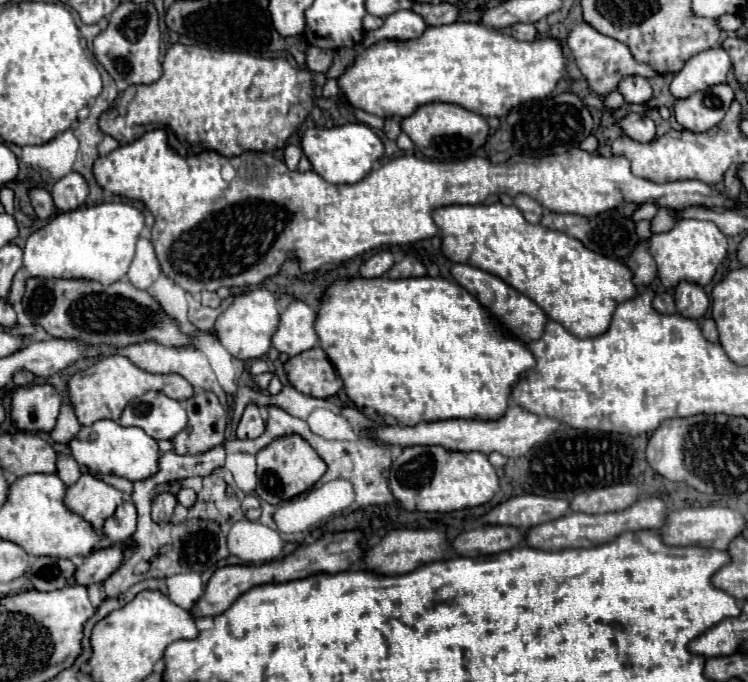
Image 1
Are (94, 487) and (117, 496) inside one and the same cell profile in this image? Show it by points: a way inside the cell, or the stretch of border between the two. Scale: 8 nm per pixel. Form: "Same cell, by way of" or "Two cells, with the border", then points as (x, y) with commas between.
Same cell, by way of (105, 496)

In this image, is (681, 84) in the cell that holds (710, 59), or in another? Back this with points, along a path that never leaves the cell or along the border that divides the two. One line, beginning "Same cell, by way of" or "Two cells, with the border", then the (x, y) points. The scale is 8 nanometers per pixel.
Same cell, by way of (693, 73)

